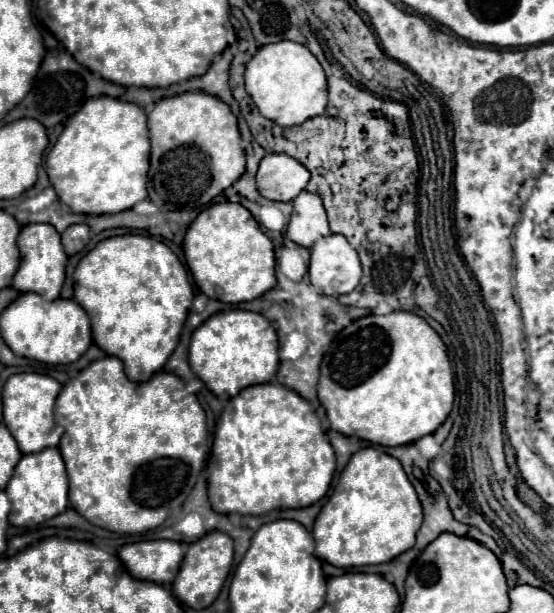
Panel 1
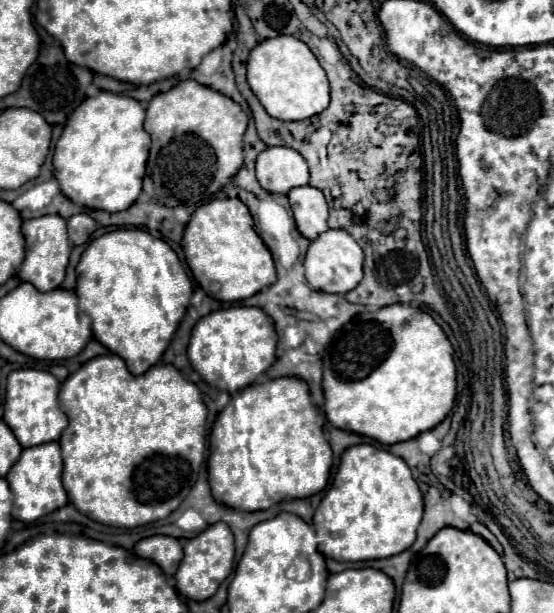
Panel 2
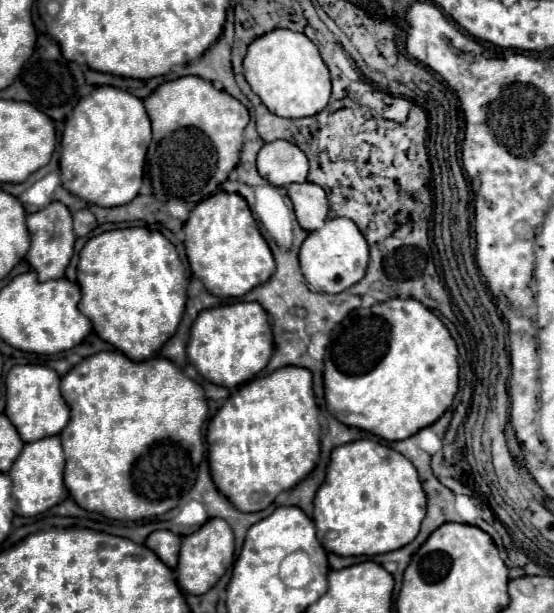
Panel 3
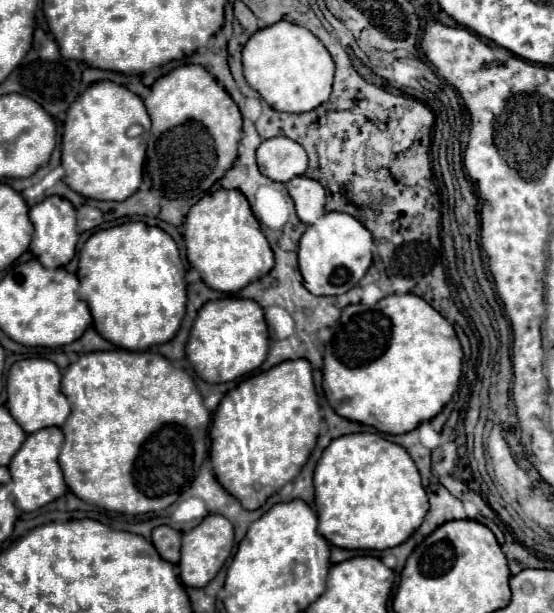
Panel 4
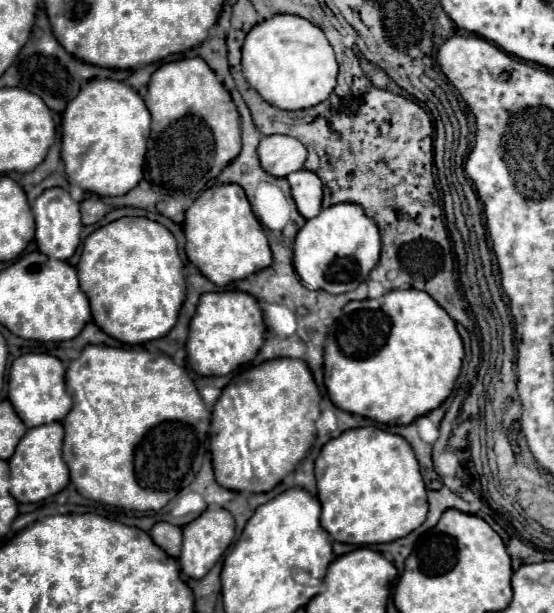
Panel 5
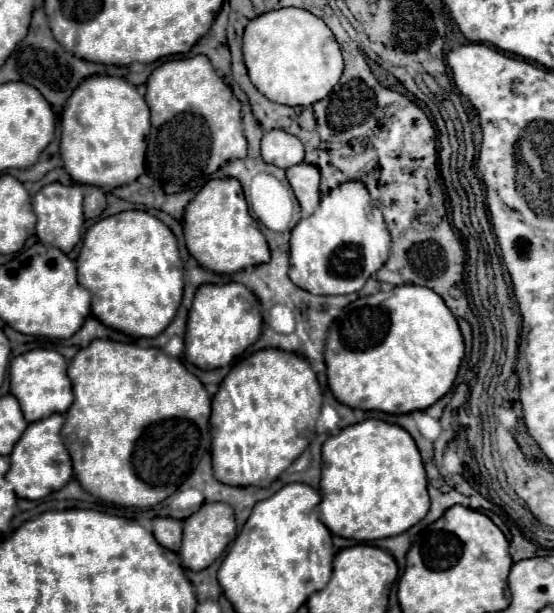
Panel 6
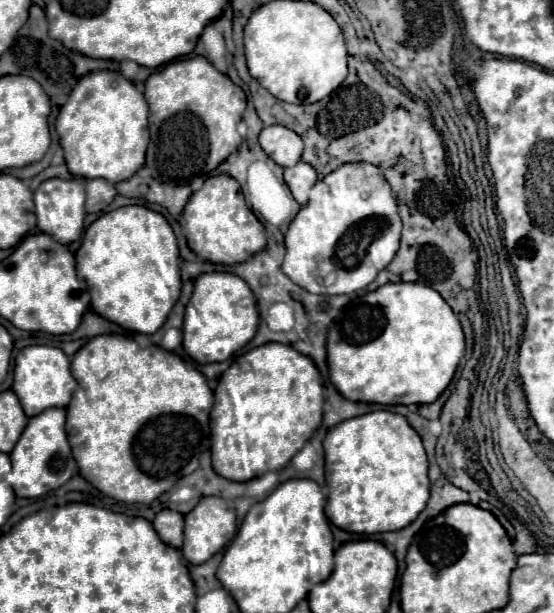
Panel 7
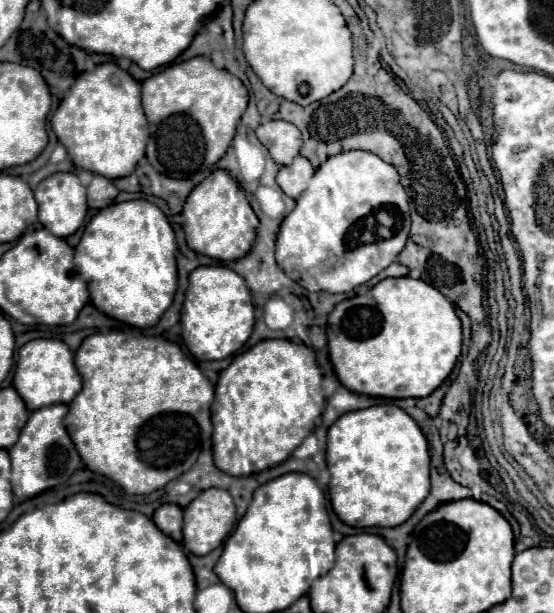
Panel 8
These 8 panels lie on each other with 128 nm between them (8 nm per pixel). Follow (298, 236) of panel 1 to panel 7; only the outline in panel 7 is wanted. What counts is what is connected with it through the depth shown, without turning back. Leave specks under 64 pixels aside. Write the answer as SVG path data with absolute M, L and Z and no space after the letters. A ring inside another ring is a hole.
M300 160L296 166L284 170L284 182L288 184L294 198L304 206L308 202L312 186L318 182L318 174L310 164Z

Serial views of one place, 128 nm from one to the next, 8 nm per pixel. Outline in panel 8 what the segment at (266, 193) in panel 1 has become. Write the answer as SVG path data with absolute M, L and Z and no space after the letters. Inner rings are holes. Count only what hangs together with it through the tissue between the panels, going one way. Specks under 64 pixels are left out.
M270 120L260 124L256 136L268 148L272 160L280 166L290 164L302 148L300 130L294 124L284 120Z

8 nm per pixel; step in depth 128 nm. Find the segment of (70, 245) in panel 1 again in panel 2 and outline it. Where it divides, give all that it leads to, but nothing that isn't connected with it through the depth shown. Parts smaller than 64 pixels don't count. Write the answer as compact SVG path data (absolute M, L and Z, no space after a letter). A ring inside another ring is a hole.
M76 214L68 218L68 238L74 246L86 244L96 230L96 222L88 214Z

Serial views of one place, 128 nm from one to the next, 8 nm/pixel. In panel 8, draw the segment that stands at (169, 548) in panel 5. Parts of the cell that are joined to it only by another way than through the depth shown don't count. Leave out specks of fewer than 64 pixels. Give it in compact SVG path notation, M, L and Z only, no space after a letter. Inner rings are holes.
M162 504L156 512L154 512L154 524L166 534L170 536L174 542L180 544L182 540L182 508L174 506L174 504Z

